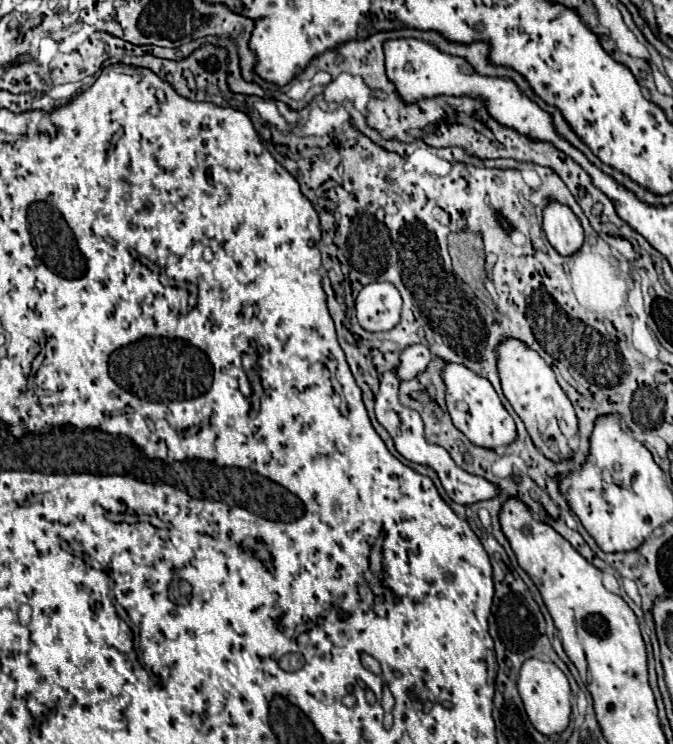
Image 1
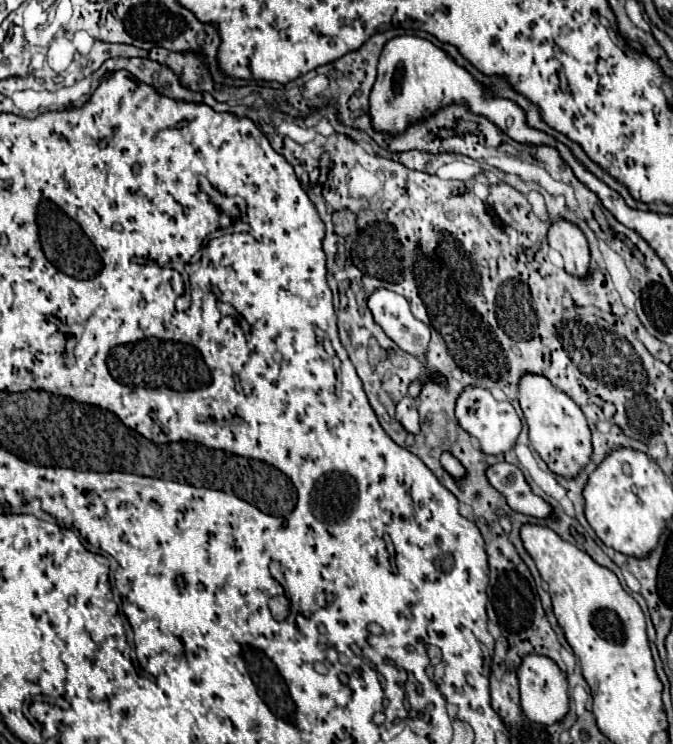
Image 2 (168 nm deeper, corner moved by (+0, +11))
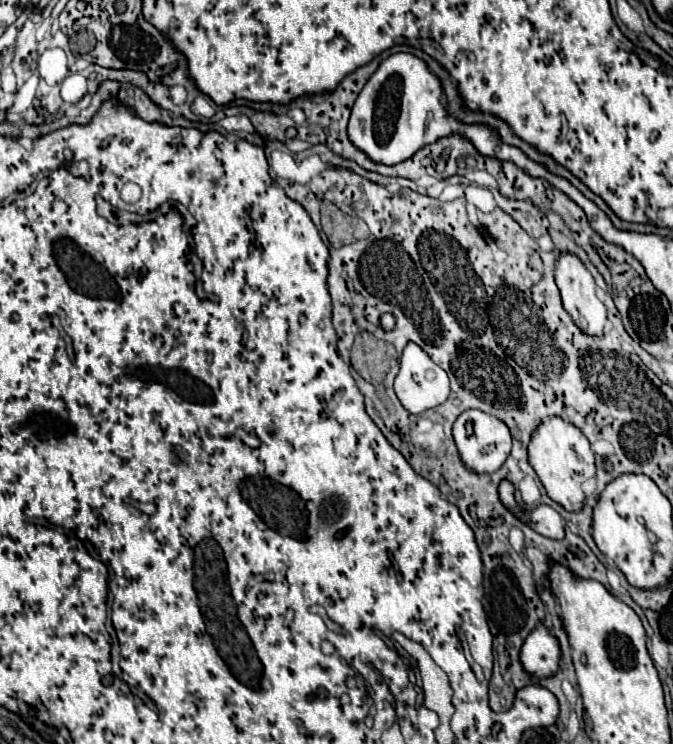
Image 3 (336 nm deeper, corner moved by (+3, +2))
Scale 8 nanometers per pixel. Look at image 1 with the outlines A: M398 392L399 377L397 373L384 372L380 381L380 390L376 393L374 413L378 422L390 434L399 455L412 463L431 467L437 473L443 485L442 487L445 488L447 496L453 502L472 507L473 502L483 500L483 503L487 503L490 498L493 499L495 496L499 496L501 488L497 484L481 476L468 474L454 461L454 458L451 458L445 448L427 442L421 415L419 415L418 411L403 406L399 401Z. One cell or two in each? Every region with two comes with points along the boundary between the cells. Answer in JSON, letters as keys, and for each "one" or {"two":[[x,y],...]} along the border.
{"A":"one"}

